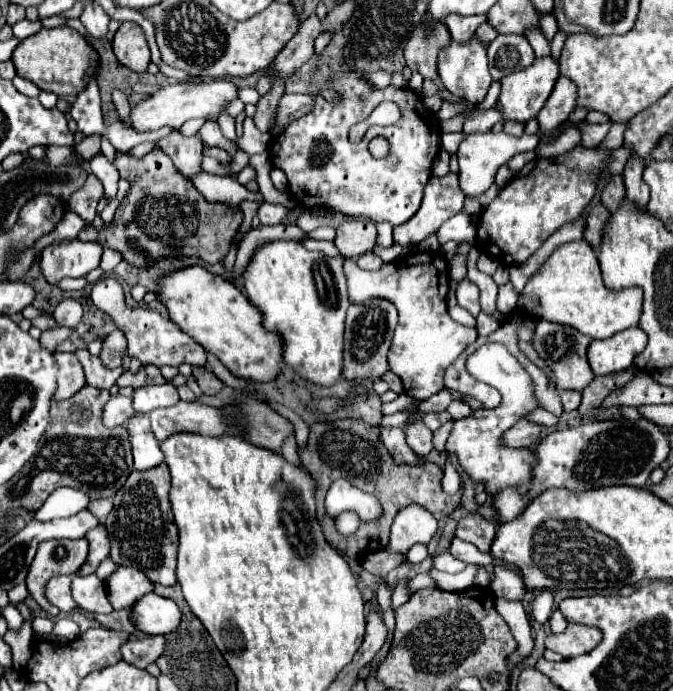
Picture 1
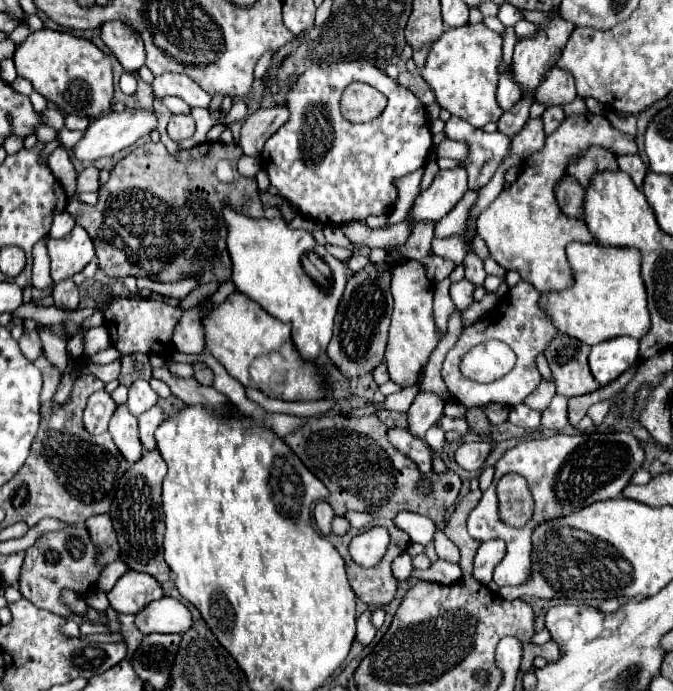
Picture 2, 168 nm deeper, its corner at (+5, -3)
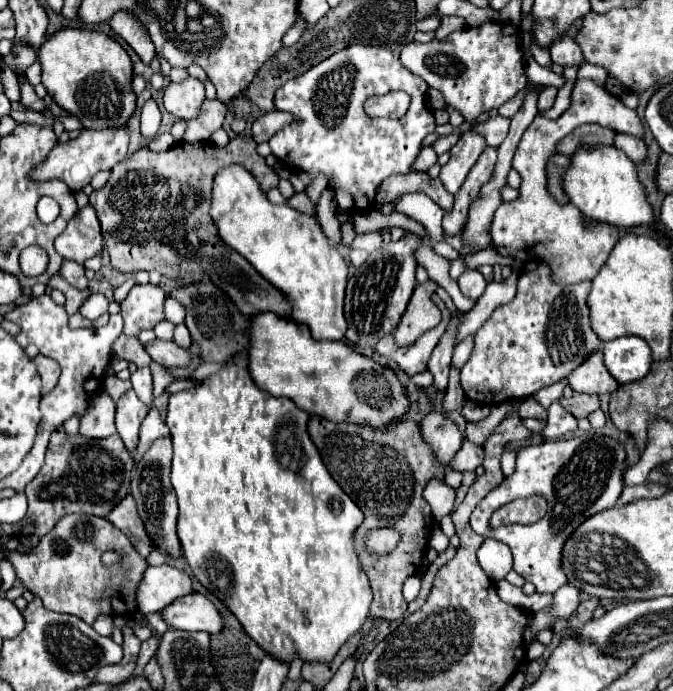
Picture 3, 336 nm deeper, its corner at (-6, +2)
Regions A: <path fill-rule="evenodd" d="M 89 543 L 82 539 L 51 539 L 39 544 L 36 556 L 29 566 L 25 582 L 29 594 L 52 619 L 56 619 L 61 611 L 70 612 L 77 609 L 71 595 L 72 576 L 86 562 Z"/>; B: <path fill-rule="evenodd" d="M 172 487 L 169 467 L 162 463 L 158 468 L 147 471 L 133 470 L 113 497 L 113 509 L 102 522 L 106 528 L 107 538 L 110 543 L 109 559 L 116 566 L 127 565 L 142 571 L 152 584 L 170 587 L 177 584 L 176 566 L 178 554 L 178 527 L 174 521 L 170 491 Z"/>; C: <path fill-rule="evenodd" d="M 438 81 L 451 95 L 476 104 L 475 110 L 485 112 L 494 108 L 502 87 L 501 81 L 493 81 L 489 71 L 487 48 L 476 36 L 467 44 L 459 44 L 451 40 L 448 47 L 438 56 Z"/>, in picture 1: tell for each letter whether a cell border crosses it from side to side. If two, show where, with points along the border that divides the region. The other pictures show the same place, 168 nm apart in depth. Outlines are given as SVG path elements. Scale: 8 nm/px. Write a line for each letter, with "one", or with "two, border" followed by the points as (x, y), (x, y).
A: two, border (71, 577), (67, 574), (52, 576), (44, 584), (44, 596), (60, 611)
B: one
C: two, border (493, 81), (487, 88), (485, 96), (476, 104)

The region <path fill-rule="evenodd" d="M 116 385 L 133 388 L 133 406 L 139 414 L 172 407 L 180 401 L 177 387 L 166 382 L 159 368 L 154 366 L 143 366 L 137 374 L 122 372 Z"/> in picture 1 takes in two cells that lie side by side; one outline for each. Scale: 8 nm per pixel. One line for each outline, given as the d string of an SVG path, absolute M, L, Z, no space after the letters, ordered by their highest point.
M143 366L137 374L122 372L122 375L116 380L116 385L119 388L129 386L133 389L162 383L165 383L164 377L162 377L159 368L155 368L154 366Z
M172 383L152 384L133 389L133 406L139 414L154 409L172 407L180 401L177 387Z

